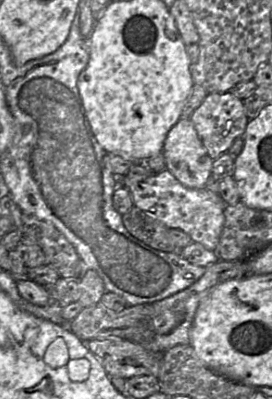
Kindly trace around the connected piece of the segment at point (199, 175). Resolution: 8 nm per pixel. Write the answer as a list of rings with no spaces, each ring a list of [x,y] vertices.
[[[181,118],[169,131],[163,154],[167,169],[187,188],[205,188],[214,160],[209,156],[191,119]]]

